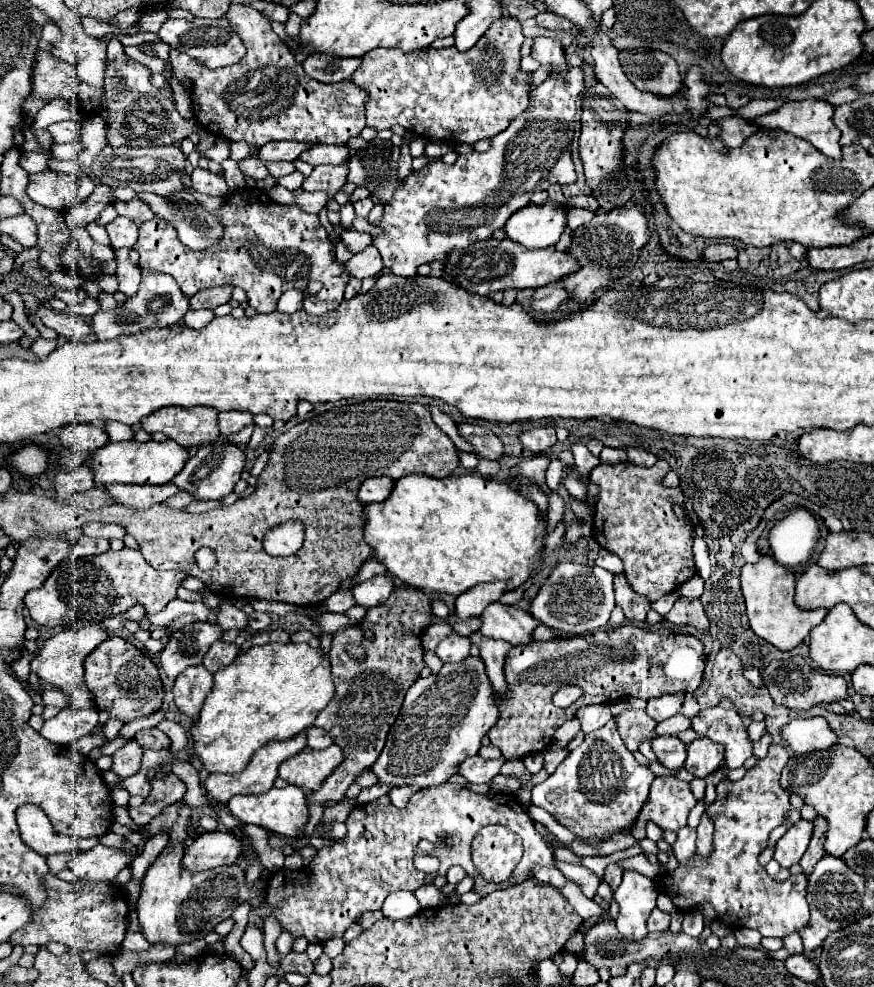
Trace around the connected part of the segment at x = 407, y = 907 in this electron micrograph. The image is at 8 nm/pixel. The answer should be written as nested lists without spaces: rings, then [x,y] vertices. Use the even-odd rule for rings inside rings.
[[[393,892],[385,898],[381,910],[387,918],[401,920],[401,918],[411,918],[413,914],[417,914],[421,906],[413,892]]]

